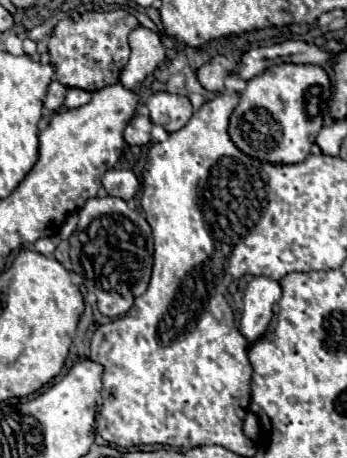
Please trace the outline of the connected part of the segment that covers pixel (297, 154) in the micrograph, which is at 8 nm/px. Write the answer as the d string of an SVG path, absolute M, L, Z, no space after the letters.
M275 64L263 74L247 80L241 100L231 114L229 134L239 150L265 162L297 164L311 154L315 132L321 130L321 98L331 96L331 82L321 66Z

